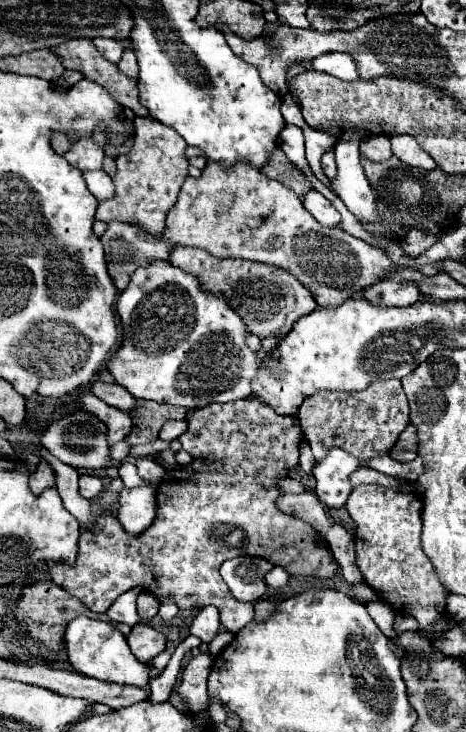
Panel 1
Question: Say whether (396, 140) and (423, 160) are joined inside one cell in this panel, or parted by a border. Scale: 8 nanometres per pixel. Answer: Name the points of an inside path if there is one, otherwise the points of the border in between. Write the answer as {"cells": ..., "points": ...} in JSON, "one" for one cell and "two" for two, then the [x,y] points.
{"cells":"one","points":[[409,150]]}

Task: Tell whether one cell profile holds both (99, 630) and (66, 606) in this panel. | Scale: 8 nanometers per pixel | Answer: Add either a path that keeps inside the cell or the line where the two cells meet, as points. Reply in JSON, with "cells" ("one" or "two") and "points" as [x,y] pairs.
{"cells":"two","points":[[64,651],[63,633],[65,632],[66,624],[70,620],[76,619],[81,614],[91,619],[112,622]]}

